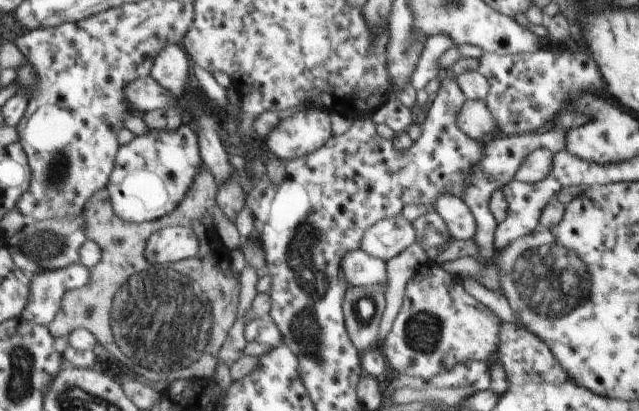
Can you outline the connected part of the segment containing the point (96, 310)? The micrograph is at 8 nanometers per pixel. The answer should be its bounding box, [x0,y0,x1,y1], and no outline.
[49,167,241,381]

